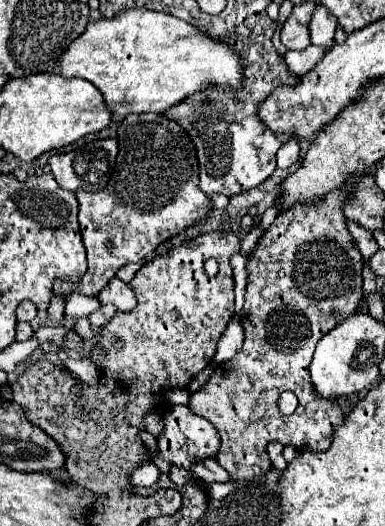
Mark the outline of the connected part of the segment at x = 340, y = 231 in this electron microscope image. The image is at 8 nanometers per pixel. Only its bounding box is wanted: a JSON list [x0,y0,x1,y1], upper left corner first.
[189,187,364,481]

